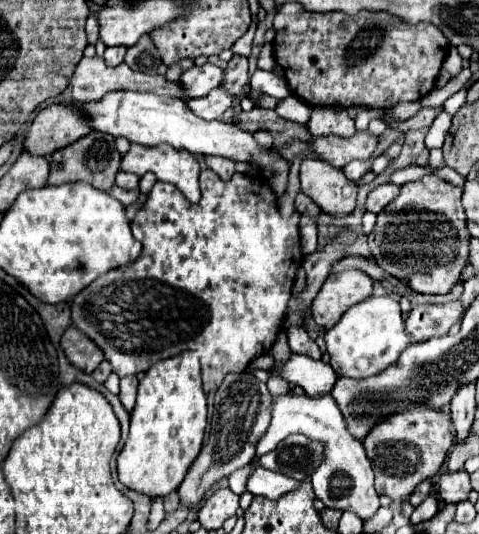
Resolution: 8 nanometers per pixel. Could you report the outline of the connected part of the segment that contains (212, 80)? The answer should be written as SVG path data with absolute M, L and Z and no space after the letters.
M205 63L201 67L193 67L189 71L185 71L181 75L181 83L185 87L185 95L191 97L205 97L209 91L213 91L215 87L221 85L223 81L223 69L219 69L217 65Z

